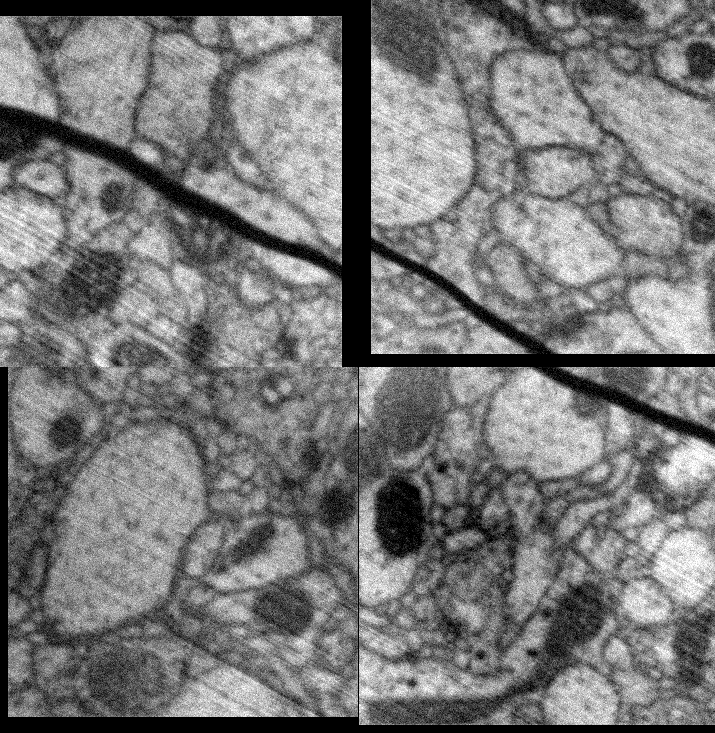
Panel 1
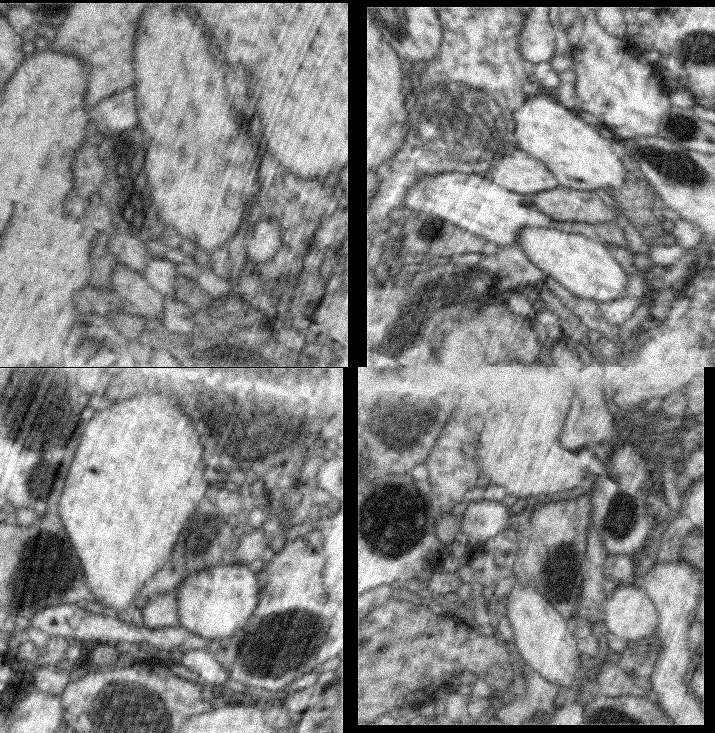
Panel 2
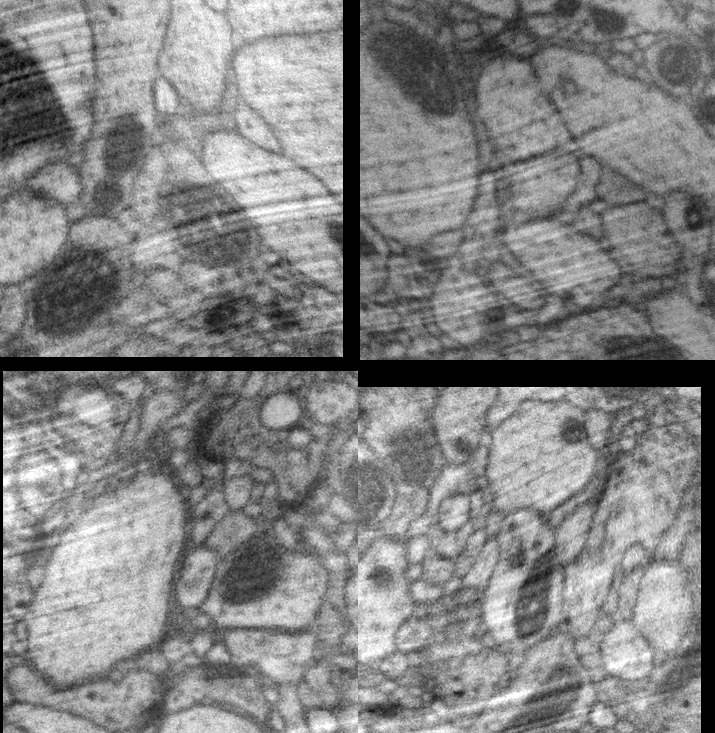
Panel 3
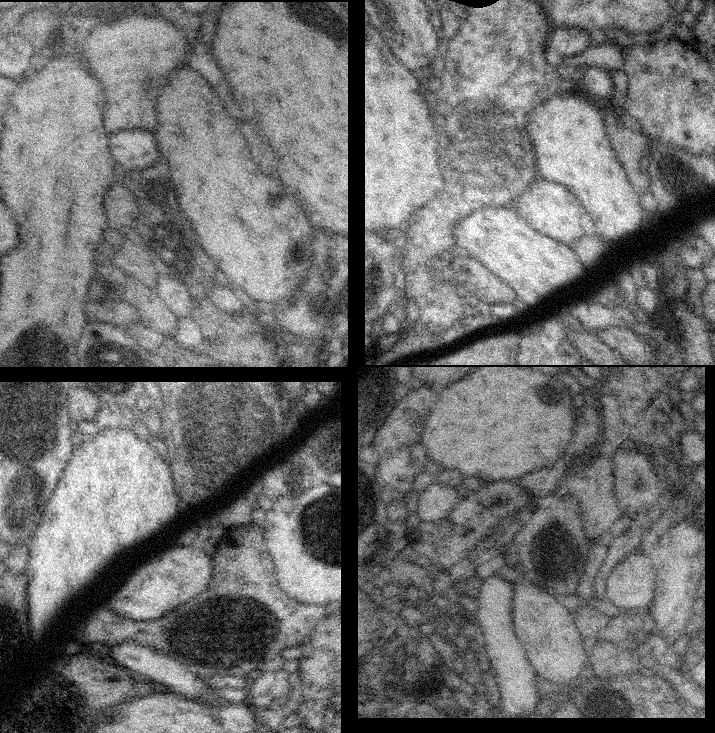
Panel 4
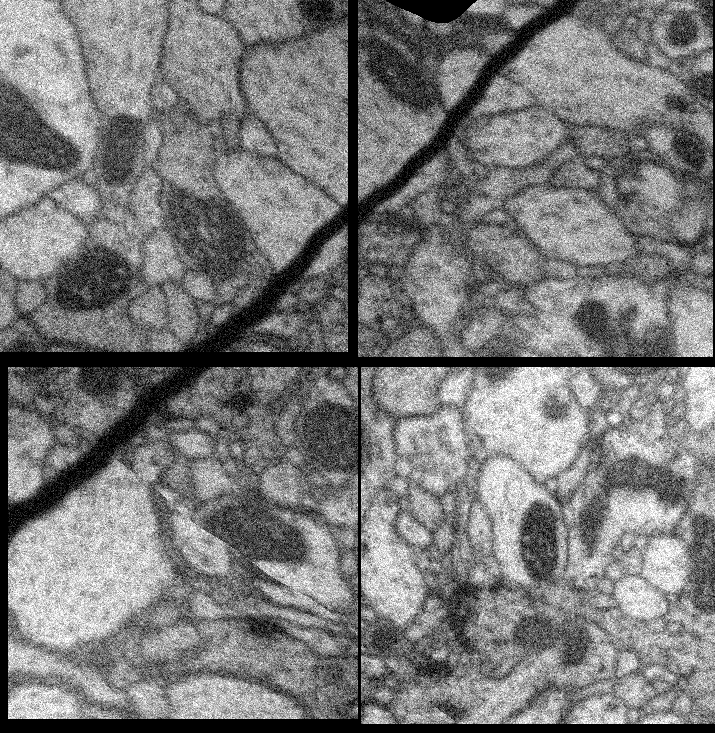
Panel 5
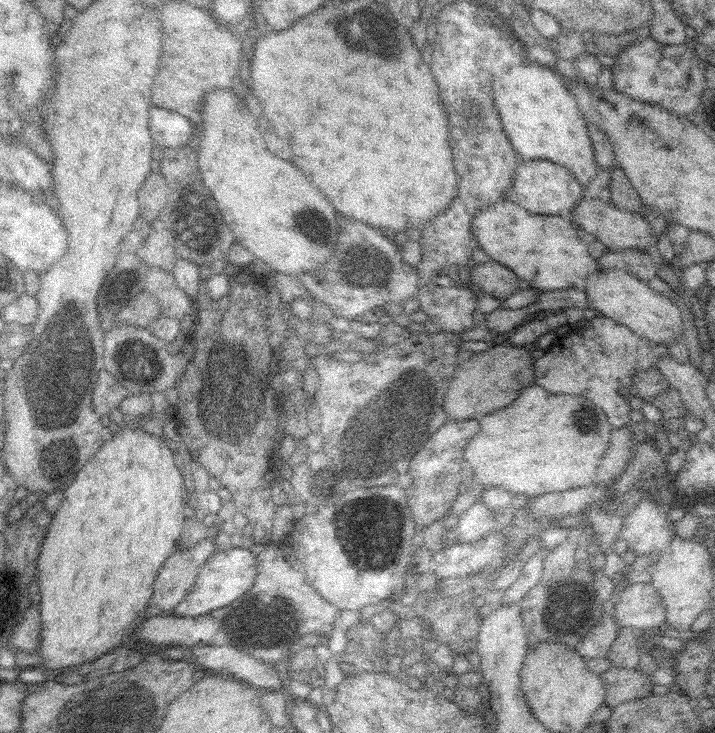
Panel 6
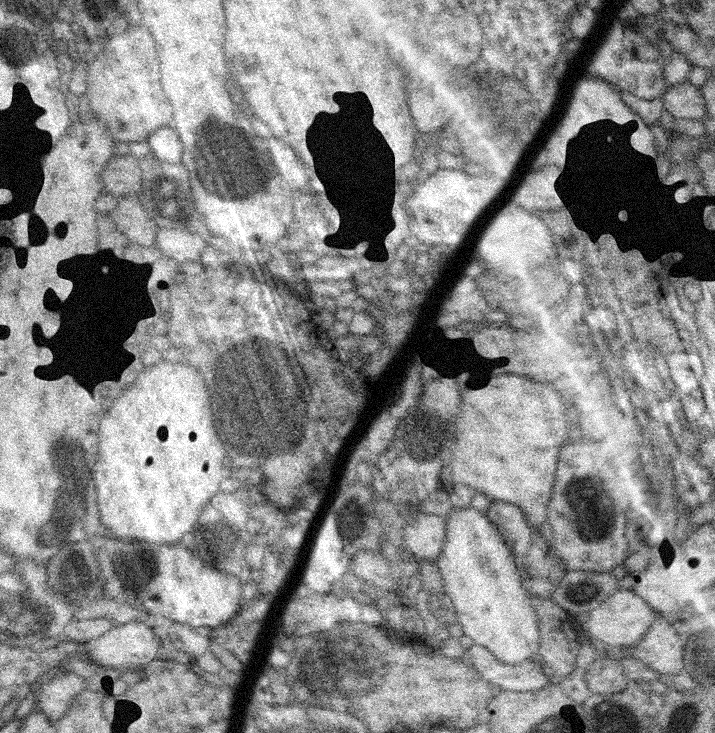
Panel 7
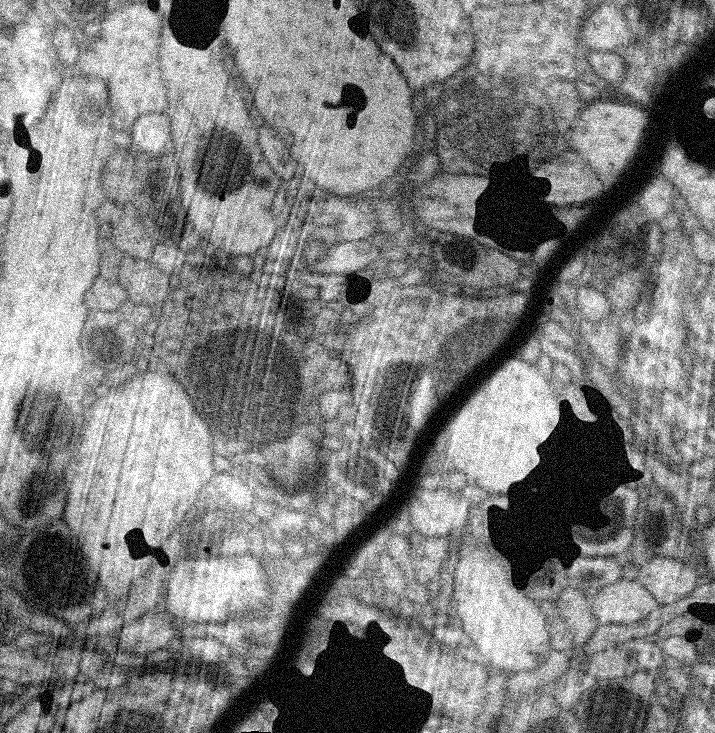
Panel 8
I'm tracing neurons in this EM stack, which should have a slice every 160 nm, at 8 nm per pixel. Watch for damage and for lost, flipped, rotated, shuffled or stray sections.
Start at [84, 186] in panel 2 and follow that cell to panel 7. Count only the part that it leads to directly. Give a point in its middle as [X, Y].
[122, 175]

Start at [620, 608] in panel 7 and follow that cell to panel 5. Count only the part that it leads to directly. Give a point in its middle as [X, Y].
[638, 599]

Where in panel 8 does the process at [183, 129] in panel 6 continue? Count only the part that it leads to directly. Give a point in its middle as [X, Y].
[153, 134]

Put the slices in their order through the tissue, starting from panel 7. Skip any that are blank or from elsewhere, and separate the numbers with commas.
7, 8, 2, 4, 6, 1, 3, 5

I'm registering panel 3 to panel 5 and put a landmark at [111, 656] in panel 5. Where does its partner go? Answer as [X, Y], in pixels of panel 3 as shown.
[110, 706]

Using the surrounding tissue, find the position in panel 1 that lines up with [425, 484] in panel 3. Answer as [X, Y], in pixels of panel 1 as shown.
[425, 438]

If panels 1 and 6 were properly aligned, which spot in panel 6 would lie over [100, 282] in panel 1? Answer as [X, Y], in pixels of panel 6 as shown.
[116, 297]

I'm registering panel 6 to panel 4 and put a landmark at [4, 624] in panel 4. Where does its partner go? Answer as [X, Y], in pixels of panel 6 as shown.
[28, 560]

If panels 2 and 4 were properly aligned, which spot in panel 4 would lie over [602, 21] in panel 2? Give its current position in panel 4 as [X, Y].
[654, 16]

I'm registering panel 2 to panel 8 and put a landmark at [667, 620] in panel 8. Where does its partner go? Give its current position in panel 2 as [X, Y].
[668, 633]

